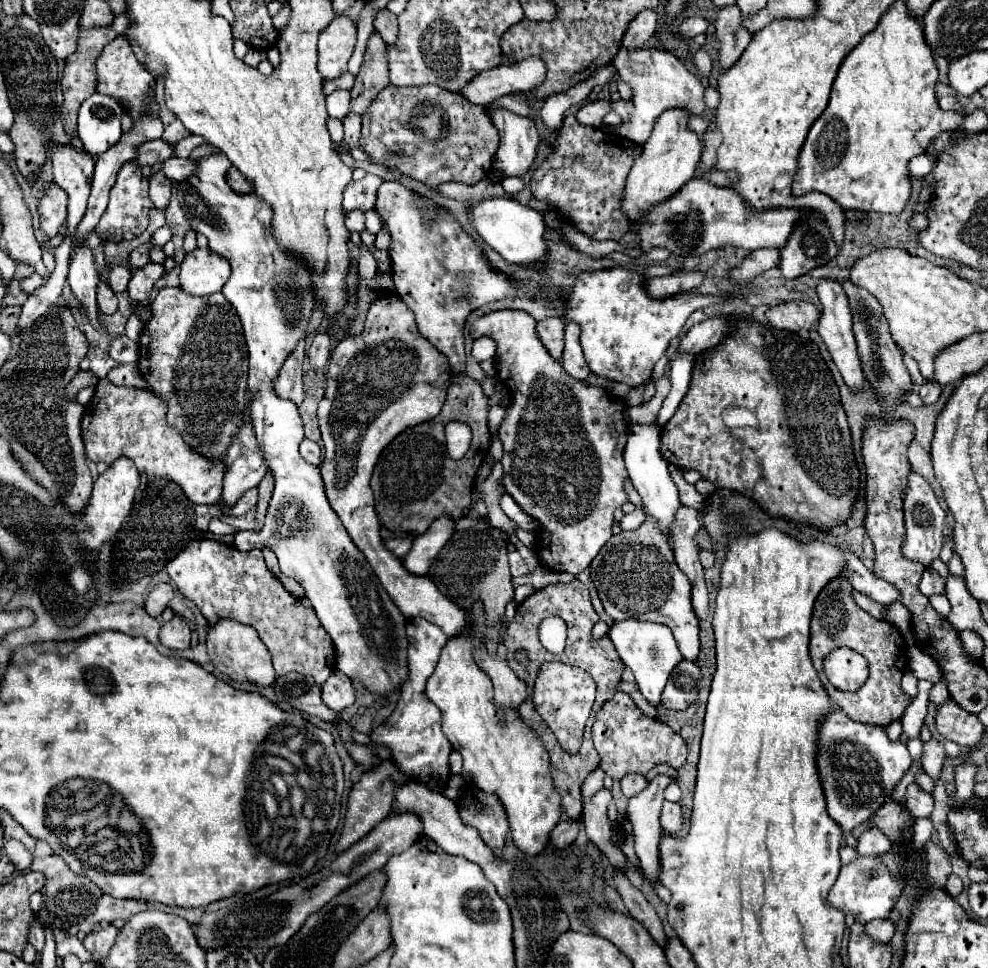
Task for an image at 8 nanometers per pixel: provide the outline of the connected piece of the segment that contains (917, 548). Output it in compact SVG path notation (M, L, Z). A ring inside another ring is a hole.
M910 472L908 476L908 490L906 490L906 498L904 498L904 520L906 520L906 538L904 538L904 546L902 546L902 554L910 560L922 562L924 566L930 566L934 558L938 558L940 548L944 544L944 520L946 520L946 512L940 506L938 498L934 496L928 480L916 472Z

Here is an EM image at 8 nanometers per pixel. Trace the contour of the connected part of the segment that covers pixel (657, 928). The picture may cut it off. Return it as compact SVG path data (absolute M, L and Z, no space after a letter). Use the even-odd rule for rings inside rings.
M616 872L616 890L622 896L622 900L624 900L626 908L630 910L630 914L638 922L642 922L642 926L648 930L648 934L664 948L666 942L668 942L668 936L664 932L664 926L662 926L656 910L648 904L644 894L640 890L636 890L622 872Z

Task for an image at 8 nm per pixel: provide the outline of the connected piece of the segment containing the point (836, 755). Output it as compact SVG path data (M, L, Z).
M838 706L826 714L822 722L822 730L818 730L818 776L822 782L822 790L826 794L826 810L834 822L838 822L844 836L850 836L854 828L862 826L866 820L874 816L874 812L892 796L902 776L910 769L912 758L904 742L890 740L882 726L866 726L850 720Z

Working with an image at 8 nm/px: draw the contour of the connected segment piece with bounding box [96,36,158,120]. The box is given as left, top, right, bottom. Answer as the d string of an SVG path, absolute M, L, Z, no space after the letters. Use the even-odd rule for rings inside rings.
M124 36L114 38L114 40L102 50L102 54L100 54L98 60L96 60L96 68L98 68L98 88L96 88L96 90L98 90L100 94L112 96L112 98L122 100L122 102L128 102L130 114L132 114L134 120L140 118L142 108L148 108L154 116L158 116L158 106L156 106L156 100L154 100L152 94L150 94L150 104L144 106L144 100L146 100L148 92L154 88L156 80L154 80L154 76L136 60L136 56L134 56L134 52L132 52L132 48L130 48L130 44L126 42Z

